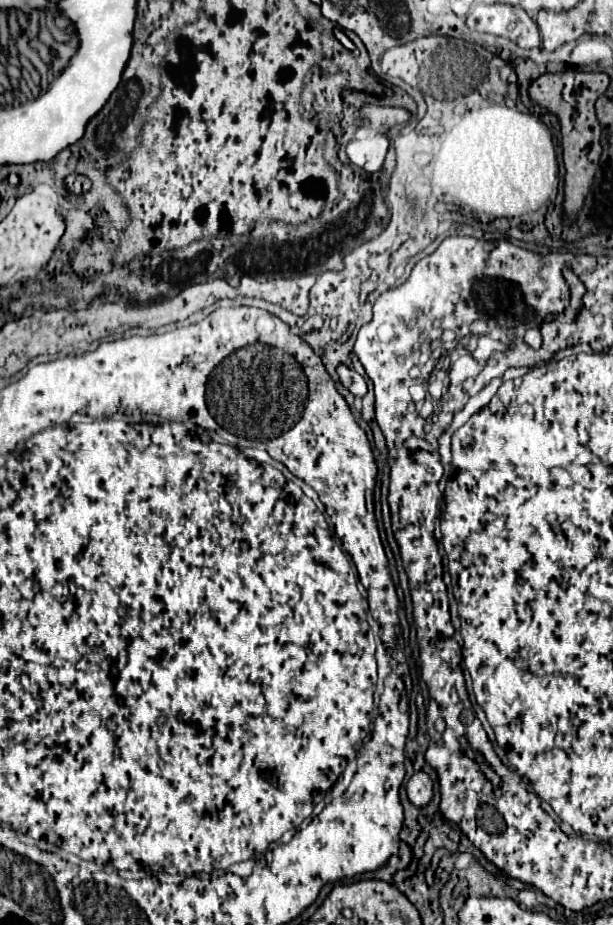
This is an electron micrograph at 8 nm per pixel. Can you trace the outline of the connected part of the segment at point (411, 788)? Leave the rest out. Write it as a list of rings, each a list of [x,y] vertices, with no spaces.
[[[424,771],[414,773],[408,779],[406,793],[408,793],[408,799],[410,799],[412,805],[426,807],[430,803],[430,799],[432,799],[432,781],[430,781],[430,777]]]

